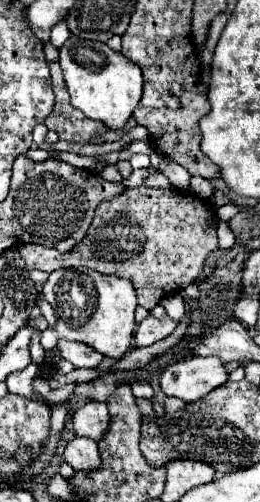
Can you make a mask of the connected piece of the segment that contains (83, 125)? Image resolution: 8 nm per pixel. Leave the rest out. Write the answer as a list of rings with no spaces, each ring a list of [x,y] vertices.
[[[46,42],[44,54],[46,54],[48,68],[50,68],[52,88],[56,94],[56,106],[54,106],[54,112],[46,118],[46,126],[54,130],[60,136],[60,140],[78,142],[78,144],[86,144],[94,132],[106,132],[106,126],[102,122],[86,118],[82,112],[74,110],[72,104],[68,102],[68,90],[66,90],[62,70],[58,64],[58,48]]]

